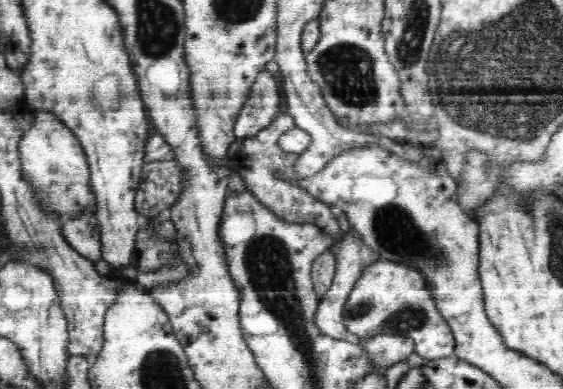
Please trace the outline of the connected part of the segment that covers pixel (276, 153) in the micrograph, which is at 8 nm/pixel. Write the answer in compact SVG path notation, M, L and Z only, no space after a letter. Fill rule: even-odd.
M280 112L268 128L260 130L256 136L244 139L242 152L232 157L235 161L234 170L246 177L246 181L248 181L247 192L276 218L288 224L313 226L330 237L334 246L342 244L346 232L342 230L343 225L340 219L334 216L328 204L314 198L307 190L296 186L296 183L290 181L290 178L295 176L291 169L297 153L284 150L279 140L284 133L295 127L293 116L288 112ZM274 172L279 172L281 176L274 176Z

